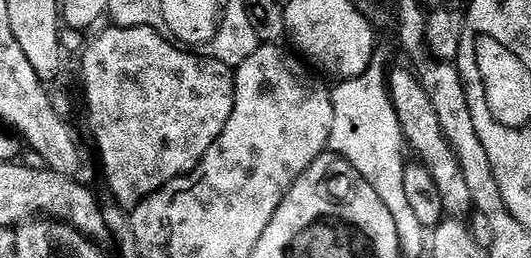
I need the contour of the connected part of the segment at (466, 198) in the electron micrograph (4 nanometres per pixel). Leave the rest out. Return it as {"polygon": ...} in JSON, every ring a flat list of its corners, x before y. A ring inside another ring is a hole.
{"polygon":[[390,69,388,73,390,98,396,107,396,115,400,119,402,136,414,148,417,160,436,179,436,188,440,190,440,199,446,208,446,217,450,219,466,219,475,212,472,203,472,191,464,180,464,171,460,171,457,155,452,151,444,131,440,127,440,119,436,119,436,111,432,108,432,99,418,82,417,76,406,69]]}

